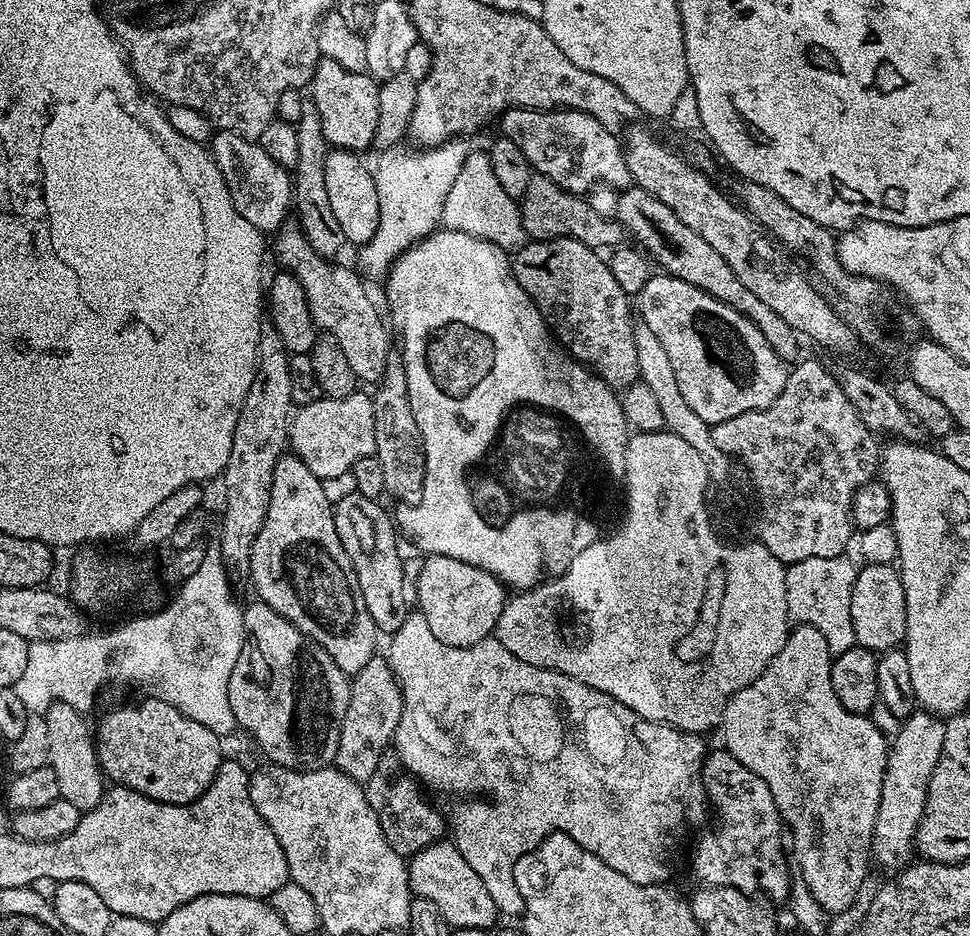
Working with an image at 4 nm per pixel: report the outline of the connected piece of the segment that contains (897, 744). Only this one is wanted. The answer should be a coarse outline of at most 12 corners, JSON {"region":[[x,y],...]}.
{"region":[[917,710],[888,749],[871,855],[913,859],[945,721]]}

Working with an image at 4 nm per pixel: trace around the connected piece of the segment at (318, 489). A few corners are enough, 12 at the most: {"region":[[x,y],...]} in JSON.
{"region":[[281,456],[250,554],[263,604],[355,674],[378,629],[334,504]]}

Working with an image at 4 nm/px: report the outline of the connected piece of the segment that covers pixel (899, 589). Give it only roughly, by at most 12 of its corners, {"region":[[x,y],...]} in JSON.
{"region":[[893,565],[857,571],[850,594],[856,644],[903,645],[906,598]]}

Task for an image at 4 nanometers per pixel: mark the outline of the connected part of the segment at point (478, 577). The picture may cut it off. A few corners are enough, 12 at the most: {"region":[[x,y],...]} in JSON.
{"region":[[423,557],[418,611],[446,646],[489,639],[506,586],[470,562]]}

